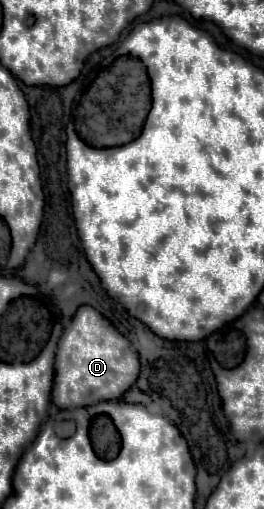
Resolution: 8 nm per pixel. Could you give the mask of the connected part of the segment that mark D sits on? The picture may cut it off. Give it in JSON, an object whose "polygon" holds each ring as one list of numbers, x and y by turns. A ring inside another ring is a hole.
{"polygon":[[82,305,60,337,52,401,62,409,86,407,102,399,120,399,138,379,140,359,128,339,94,307]]}

